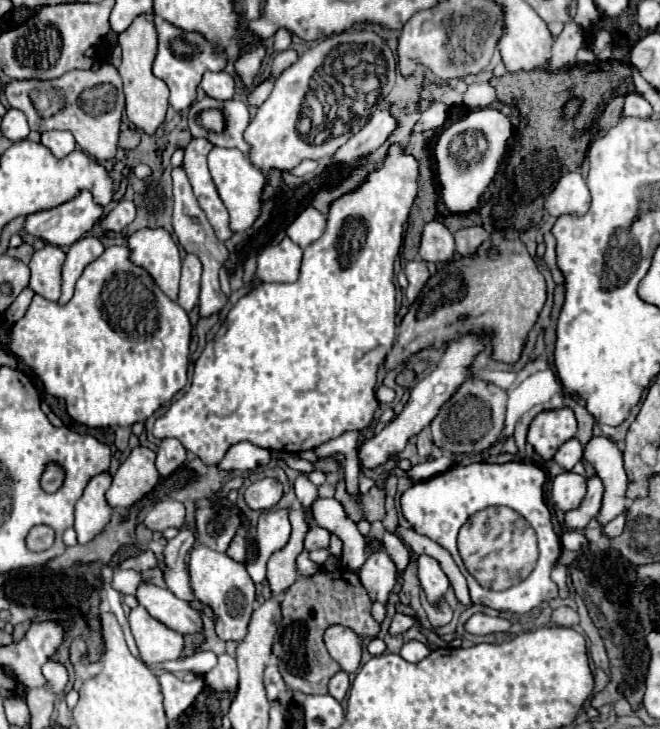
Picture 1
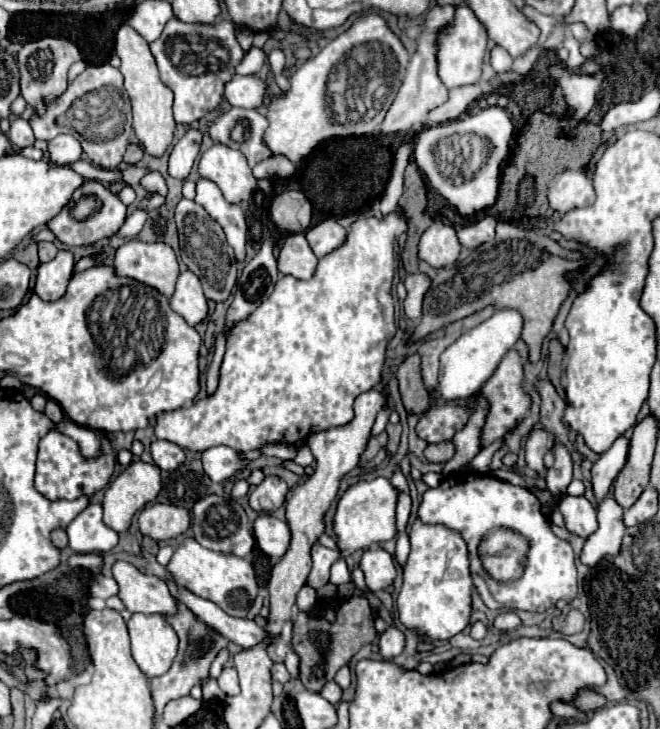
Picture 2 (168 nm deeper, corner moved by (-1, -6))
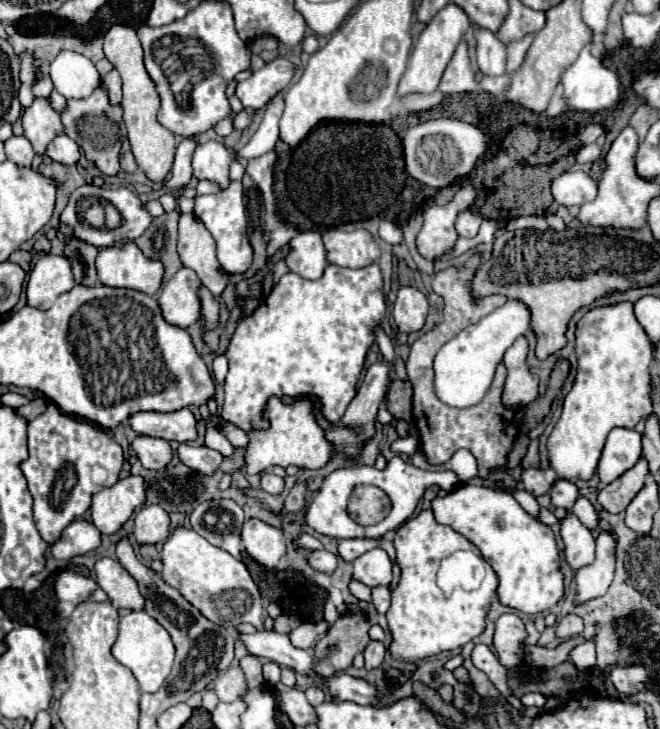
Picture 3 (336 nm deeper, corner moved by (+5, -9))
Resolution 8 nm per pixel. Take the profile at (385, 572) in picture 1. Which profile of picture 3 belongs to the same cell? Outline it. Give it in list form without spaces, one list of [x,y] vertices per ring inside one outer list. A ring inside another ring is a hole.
[[[371,549],[353,561],[353,577],[369,587],[389,585],[393,579],[393,561],[383,549]]]

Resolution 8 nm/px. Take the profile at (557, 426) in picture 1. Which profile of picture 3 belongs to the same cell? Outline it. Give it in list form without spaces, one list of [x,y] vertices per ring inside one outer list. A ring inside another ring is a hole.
[[[559,479],[553,487],[551,487],[551,499],[555,507],[563,507],[567,511],[571,511],[571,507],[575,505],[579,497],[579,489],[571,483],[571,481],[563,481]]]

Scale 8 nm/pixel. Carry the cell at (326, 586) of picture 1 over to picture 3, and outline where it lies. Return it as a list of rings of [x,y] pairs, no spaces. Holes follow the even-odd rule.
[[[349,613],[337,619],[327,637],[315,647],[315,673],[331,677],[345,671],[357,653],[369,643],[369,621],[361,613]]]

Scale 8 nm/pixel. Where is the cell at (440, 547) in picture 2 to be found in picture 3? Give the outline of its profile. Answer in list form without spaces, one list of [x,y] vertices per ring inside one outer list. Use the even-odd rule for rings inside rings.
[[[431,509],[421,511],[417,517],[407,519],[397,529],[393,543],[395,543],[401,577],[397,587],[391,591],[391,607],[387,611],[387,625],[391,633],[389,653],[397,661],[417,663],[431,655],[459,649],[465,643],[479,637],[485,631],[485,619],[493,599],[497,597],[497,585],[499,585],[493,567],[481,557],[479,549],[451,527],[437,523]]]

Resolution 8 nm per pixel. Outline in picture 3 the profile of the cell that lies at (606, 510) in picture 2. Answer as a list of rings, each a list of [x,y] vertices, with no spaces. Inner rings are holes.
[[[601,531],[597,539],[595,563],[583,567],[575,575],[575,605],[583,605],[595,597],[603,597],[613,581],[615,573],[615,541],[607,531]]]

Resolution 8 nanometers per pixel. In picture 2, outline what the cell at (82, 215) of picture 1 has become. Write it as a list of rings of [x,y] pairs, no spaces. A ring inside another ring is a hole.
[[[85,182],[79,190],[75,190],[75,200],[71,200],[69,206],[65,206],[53,220],[47,222],[47,228],[65,246],[89,246],[89,244],[95,244],[95,242],[99,242],[103,238],[109,238],[109,236],[117,234],[117,230],[123,224],[123,220],[125,220],[125,204],[121,204],[121,200],[115,194],[111,194],[101,182]],[[85,196],[95,196],[99,200],[99,208],[89,218],[75,220],[73,214],[71,214],[71,206],[75,202],[79,202],[81,198],[85,198]]]

